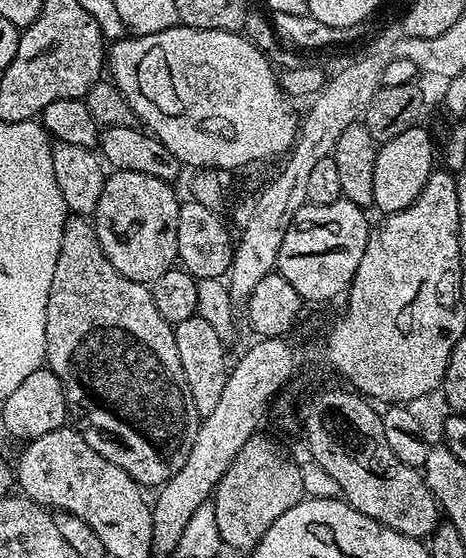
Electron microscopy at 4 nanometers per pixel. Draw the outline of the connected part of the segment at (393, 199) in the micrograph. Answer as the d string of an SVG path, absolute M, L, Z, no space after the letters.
M416 127L397 135L397 139L389 139L378 146L375 155L375 166L373 167L373 199L374 208L380 209L380 214L396 213L417 195L421 195L421 187L429 179L431 170L437 165L437 145L431 142L429 134L423 127Z

